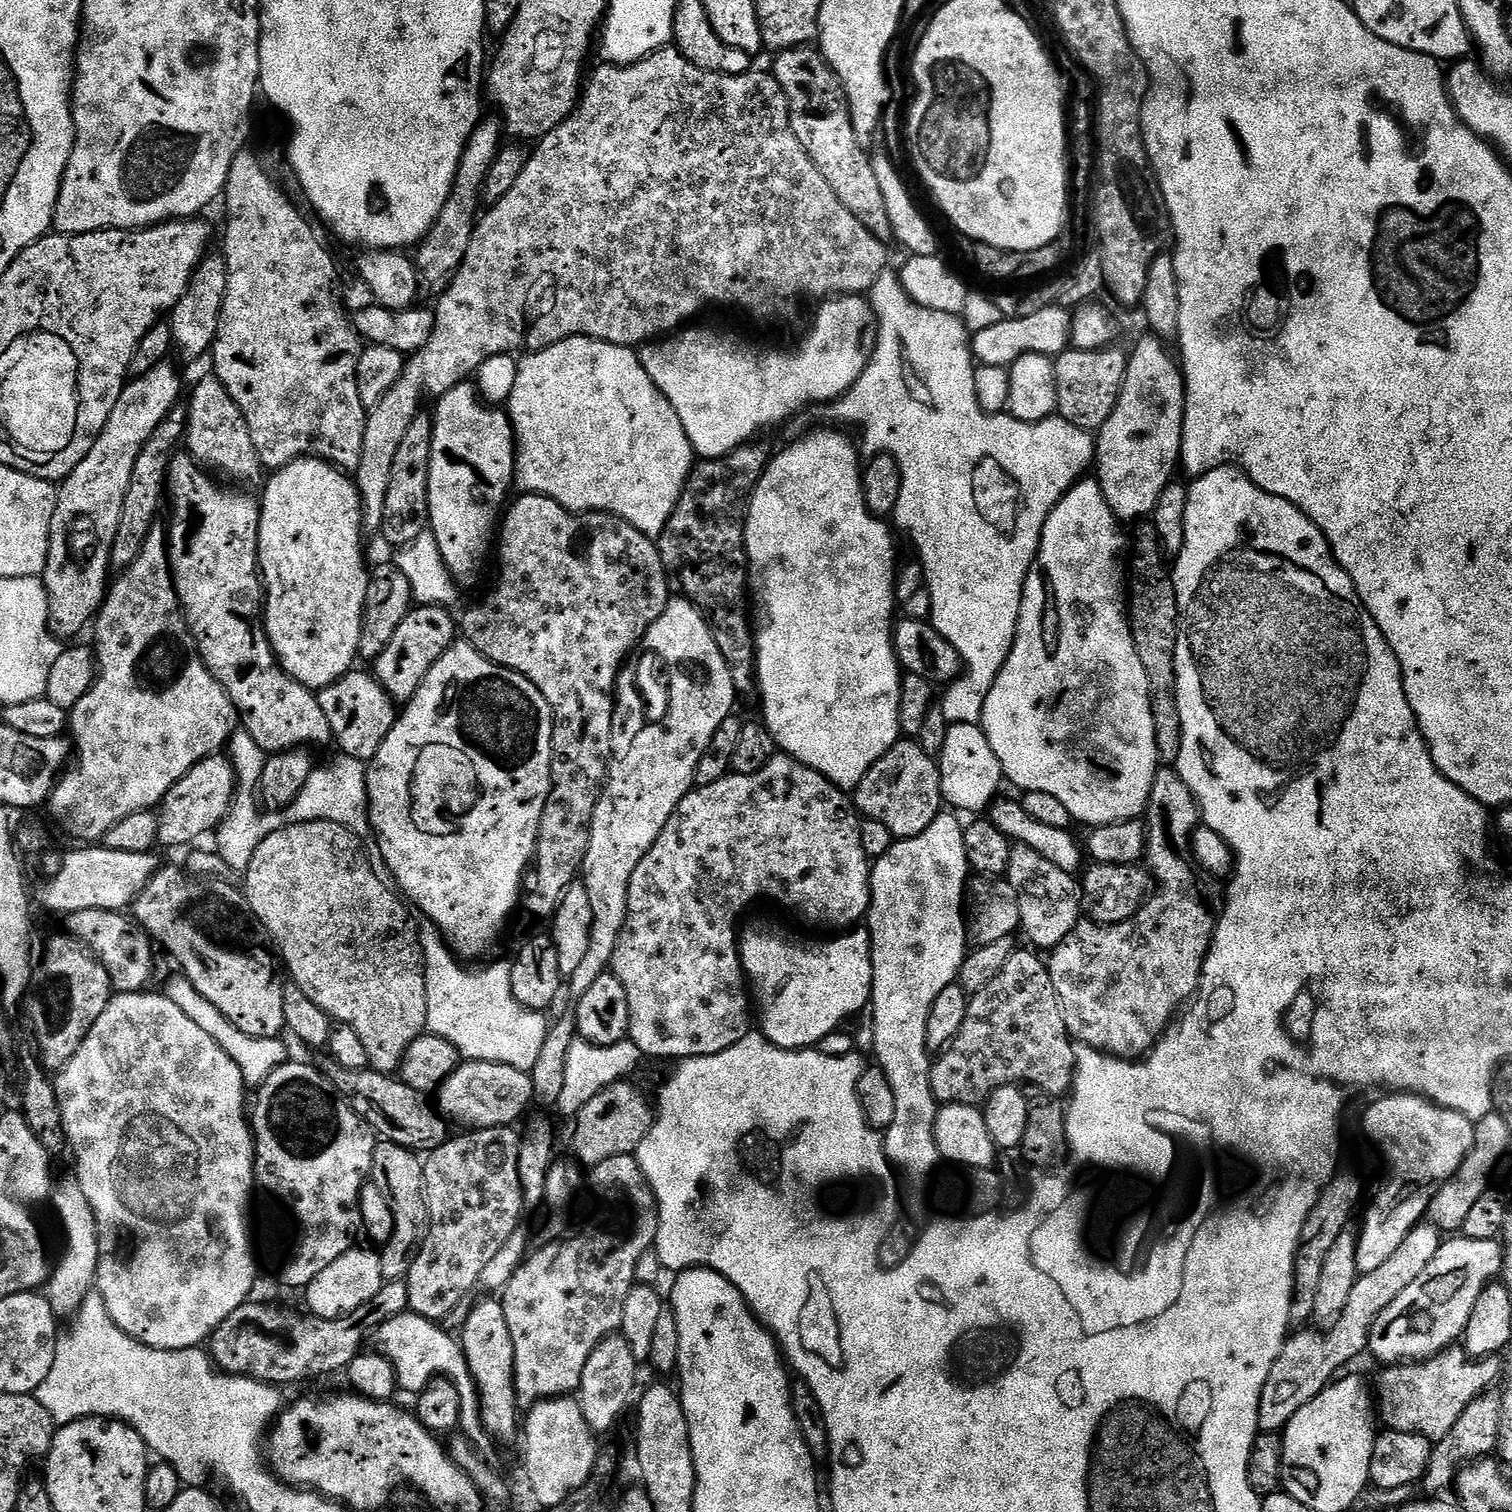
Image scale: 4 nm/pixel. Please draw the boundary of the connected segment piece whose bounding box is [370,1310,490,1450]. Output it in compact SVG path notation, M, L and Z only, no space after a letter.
M409 1310L398 1314L394 1318L390 1318L386 1322L382 1322L382 1326L378 1326L376 1331L372 1333L370 1340L374 1345L375 1351L379 1352L381 1356L385 1356L394 1366L396 1379L403 1391L405 1388L406 1391L412 1392L411 1394L419 1394L424 1391L424 1387L431 1380L437 1378L451 1380L456 1386L458 1398L460 1399L459 1431L463 1433L469 1444L475 1446L477 1449L484 1450L488 1442L490 1443L490 1435L487 1429L484 1428L483 1419L480 1417L479 1394L476 1391L476 1384L472 1380L471 1372L468 1369L467 1360L464 1357L459 1339L451 1331L445 1329L437 1321L427 1320Z

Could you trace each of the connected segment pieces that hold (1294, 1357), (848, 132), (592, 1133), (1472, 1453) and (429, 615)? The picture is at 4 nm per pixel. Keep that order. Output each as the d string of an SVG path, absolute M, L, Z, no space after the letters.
M1429 1222L1417 1224L1406 1242L1398 1246L1394 1258L1378 1266L1378 1270L1361 1275L1354 1290L1350 1290L1350 1302L1346 1302L1346 1310L1342 1310L1342 1316L1327 1334L1320 1330L1300 1330L1285 1339L1284 1348L1270 1370L1270 1378L1266 1378L1266 1386L1258 1404L1260 1432L1283 1433L1298 1410L1337 1379L1336 1371L1339 1368L1365 1355L1372 1327L1382 1310L1386 1310L1386 1306L1390 1306L1390 1302L1394 1302L1394 1298L1398 1298L1398 1294L1402 1294L1402 1290L1406 1290L1406 1286L1410 1286L1410 1282L1414 1282L1414 1278L1418 1278L1426 1266L1430 1266L1441 1243L1442 1232L1439 1228Z
M812 46L788 48L785 52L775 53L774 59L776 61L773 62L772 68L770 67L770 72L783 88L784 97L788 99L788 125L794 130L794 138L798 138L802 150L806 150L810 162L818 166L818 174L826 178L838 202L842 202L842 206L846 206L846 210L850 210L850 214L854 214L854 218L858 218L858 222L862 222L862 226L866 226L870 234L874 234L879 240L891 241L893 234L890 216L886 214L886 202L882 199L882 190L879 189L878 178L874 175L872 156L864 153L867 152L865 145L861 144L854 130L848 113L848 98L844 94L844 85L836 76L836 71Z
M628 1082L611 1084L576 1112L571 1121L572 1137L568 1140L571 1155L584 1166L595 1166L611 1156L631 1156L652 1128L653 1119L653 1109L648 1109L647 1102Z
M1489 1390L1464 1411L1462 1418L1454 1424L1454 1430L1446 1434L1446 1438L1435 1441L1430 1454L1428 1469L1422 1481L1422 1488L1429 1492L1432 1498L1439 1497L1444 1491L1451 1489L1456 1483L1456 1473L1462 1466L1488 1458L1495 1453L1498 1442L1498 1426L1500 1425L1500 1392Z
M429 604L413 607L406 618L402 618L402 626L398 626L394 638L390 638L390 646L386 646L374 662L377 682L392 695L397 705L407 705L416 697L434 662L438 662L438 658L442 658L457 639L458 624L452 621L452 615L449 609L435 608Z

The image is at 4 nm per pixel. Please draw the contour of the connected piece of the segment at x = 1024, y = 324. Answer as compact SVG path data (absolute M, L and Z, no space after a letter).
M1053 306L1033 314L1030 318L1013 315L1010 320L1002 318L987 330L975 333L971 337L972 354L981 365L986 367L1011 368L1024 355L1038 355L1043 358L1055 358L1068 351L1072 338L1073 313L1069 309Z

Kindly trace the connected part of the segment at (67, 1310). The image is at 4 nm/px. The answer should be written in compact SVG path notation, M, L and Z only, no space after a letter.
M68 1178L61 1184L59 1181L53 1187L51 1204L61 1226L64 1227L64 1253L51 1269L46 1281L46 1295L50 1302L50 1310L54 1310L57 1321L68 1322L75 1317L82 1302L93 1293L96 1286L96 1271L100 1257L100 1223L94 1214L94 1206L90 1206L90 1198L86 1198L82 1186L75 1178Z

